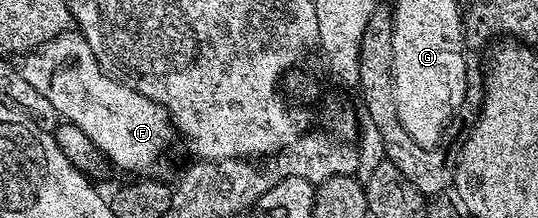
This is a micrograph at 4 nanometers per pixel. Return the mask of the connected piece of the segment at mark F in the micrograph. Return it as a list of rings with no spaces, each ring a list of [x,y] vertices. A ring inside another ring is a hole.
[[[78,30],[66,31],[26,52],[18,60],[17,70],[48,99],[60,120],[77,125],[96,152],[108,155],[123,171],[155,173],[163,154],[177,139],[175,125],[165,108],[106,75]]]

